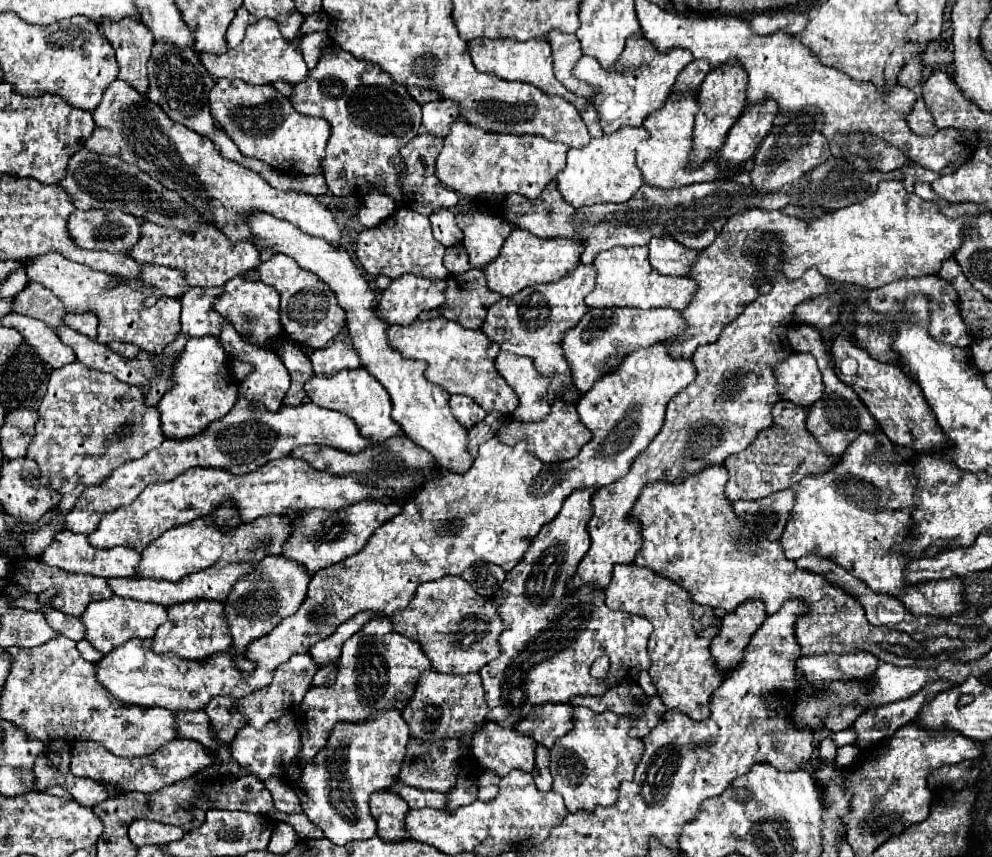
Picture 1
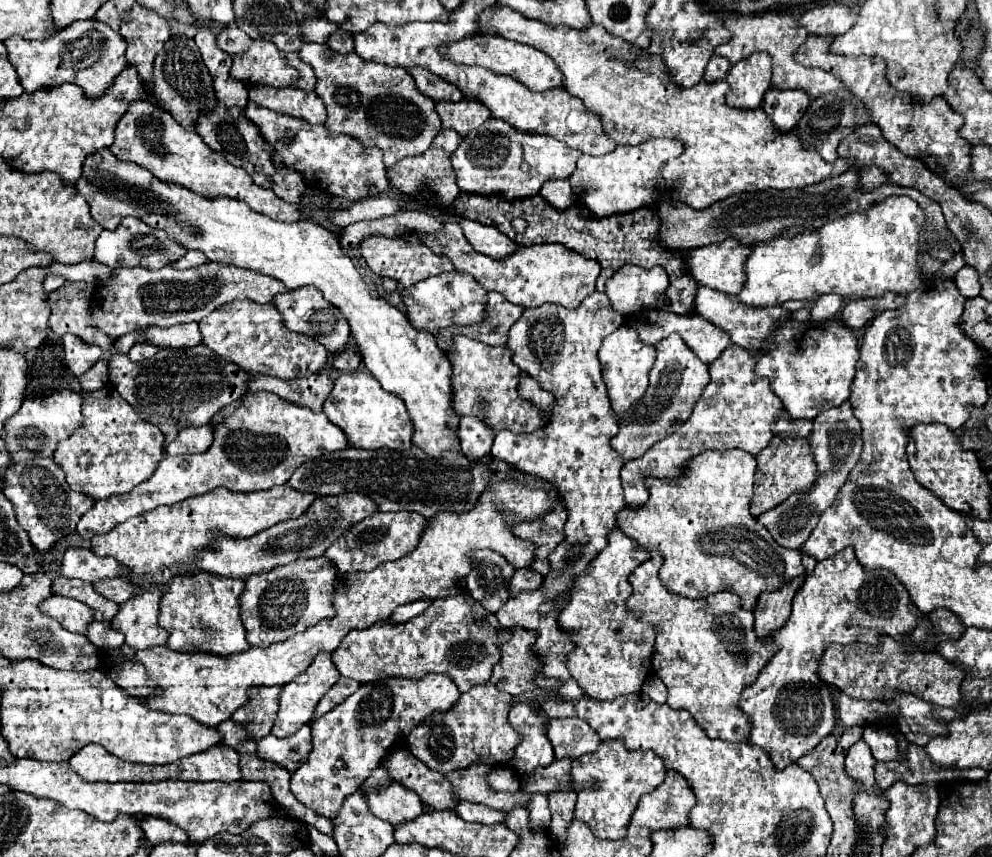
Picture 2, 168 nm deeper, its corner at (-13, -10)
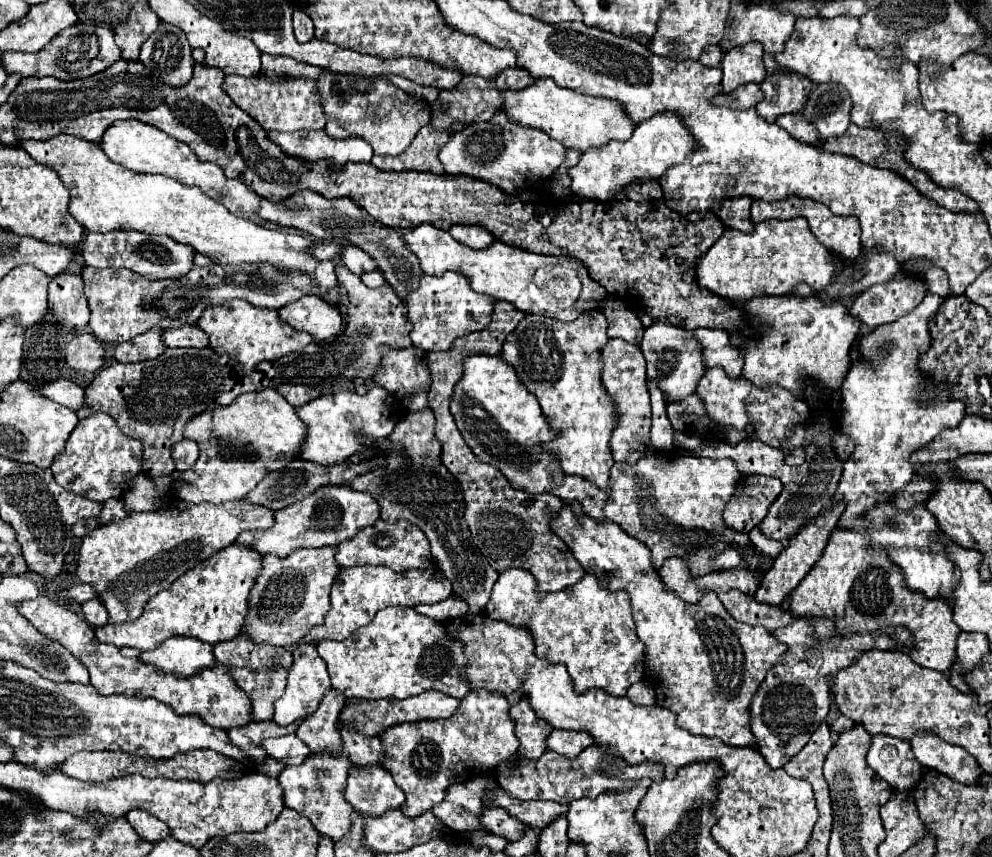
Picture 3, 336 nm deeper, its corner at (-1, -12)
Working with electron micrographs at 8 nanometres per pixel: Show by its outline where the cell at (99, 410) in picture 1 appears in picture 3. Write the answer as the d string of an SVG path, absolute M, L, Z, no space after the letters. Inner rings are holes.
M95 411L93 415L77 423L71 437L67 439L63 455L57 455L49 469L53 471L55 481L63 489L83 495L91 501L103 503L109 497L123 495L123 491L127 491L127 483L131 483L131 479L141 473L141 449L143 443L139 439L123 435L123 431L119 431L119 425L115 423L115 419L111 419L111 415Z

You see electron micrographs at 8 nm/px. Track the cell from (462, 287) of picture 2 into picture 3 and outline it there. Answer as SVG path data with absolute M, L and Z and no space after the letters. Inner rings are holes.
M443 273L441 277L423 275L419 287L403 299L407 307L407 319L413 325L411 341L423 351L447 351L457 337L463 337L473 331L481 331L491 321L493 297L475 293L469 287L469 281L461 273Z

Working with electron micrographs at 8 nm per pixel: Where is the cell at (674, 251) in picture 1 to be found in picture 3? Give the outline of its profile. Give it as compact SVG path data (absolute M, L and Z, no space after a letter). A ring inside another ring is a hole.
M803 217L763 221L755 225L751 233L727 229L713 247L699 257L695 271L699 287L731 301L749 301L757 295L787 295L801 281L821 291L833 281L833 275L831 253L815 239Z

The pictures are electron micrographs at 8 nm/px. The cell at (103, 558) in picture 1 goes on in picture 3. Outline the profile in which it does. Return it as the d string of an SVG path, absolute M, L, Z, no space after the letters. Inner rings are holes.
M233 543L177 577L169 589L151 597L135 623L95 627L95 637L101 643L111 643L115 647L129 645L141 651L151 651L169 637L195 637L209 645L235 639L247 615L247 597L259 569L261 557L253 549L249 551L249 547Z

